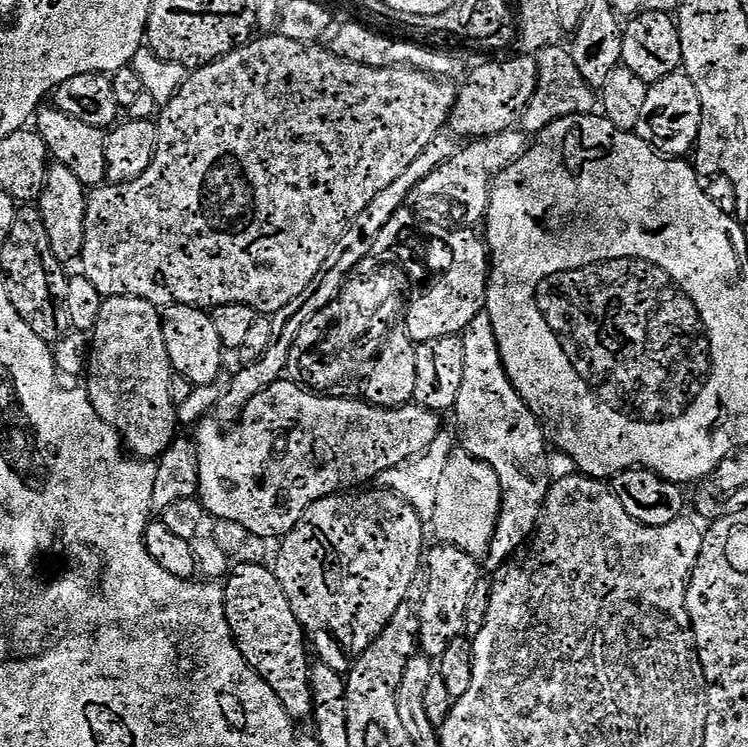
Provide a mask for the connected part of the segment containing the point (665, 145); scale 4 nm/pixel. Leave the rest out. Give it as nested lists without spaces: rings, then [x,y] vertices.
[[[675,72],[648,86],[635,133],[651,148],[669,158],[687,157],[696,147],[701,126],[702,102],[698,102],[698,90],[685,72]]]

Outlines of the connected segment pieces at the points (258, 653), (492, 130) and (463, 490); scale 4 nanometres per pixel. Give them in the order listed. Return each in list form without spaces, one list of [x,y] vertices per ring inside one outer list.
[[[237,563],[223,581],[226,622],[236,639],[242,658],[278,694],[278,702],[293,721],[306,721],[313,715],[311,678],[309,676],[310,648],[304,627],[298,622],[275,571],[268,564]]]
[[[516,54],[513,60],[504,60],[501,64],[484,64],[476,68],[468,76],[468,81],[459,85],[456,101],[452,107],[452,113],[448,115],[447,127],[451,135],[456,138],[479,138],[493,136],[499,132],[515,129],[519,125],[520,117],[523,116],[526,106],[536,89],[536,62],[531,55]]]
[[[453,451],[450,462],[446,462],[446,470],[442,470],[442,482],[437,489],[437,505],[431,521],[436,538],[443,544],[457,546],[471,556],[482,558],[491,549],[499,514],[498,474],[484,461],[475,460],[469,452]]]

